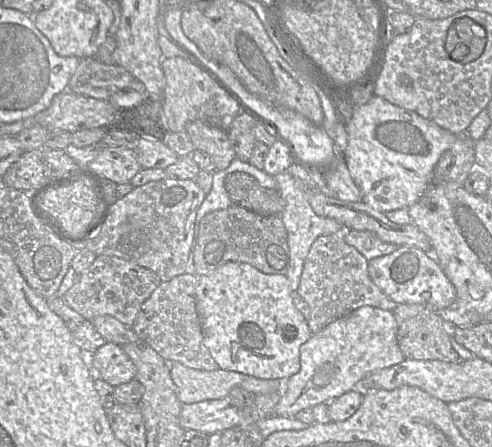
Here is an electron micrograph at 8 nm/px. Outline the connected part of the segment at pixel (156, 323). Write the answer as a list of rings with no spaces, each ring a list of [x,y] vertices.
[[[183,273],[161,282],[143,302],[132,325],[139,341],[147,343],[166,361],[178,361],[198,370],[215,370],[219,366],[204,344],[200,316],[196,309],[196,274]]]

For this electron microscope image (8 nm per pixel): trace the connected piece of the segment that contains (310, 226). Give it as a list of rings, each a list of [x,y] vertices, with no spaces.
[[[284,171],[278,173],[274,176],[274,179],[286,202],[286,206],[280,214],[280,217],[287,231],[290,250],[290,266],[287,277],[290,280],[291,290],[297,292],[303,266],[313,242],[322,235],[340,234],[343,232],[344,227],[338,221],[332,218],[319,216],[313,211],[307,200],[307,189],[311,188],[311,186],[295,177],[291,172]]]

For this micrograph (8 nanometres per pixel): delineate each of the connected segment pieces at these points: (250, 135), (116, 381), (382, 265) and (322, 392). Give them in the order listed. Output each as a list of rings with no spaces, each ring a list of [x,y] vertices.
[[[243,110],[234,118],[227,134],[235,150],[236,157],[243,162],[248,162],[257,142],[254,127],[257,117]]]
[[[107,342],[91,356],[85,364],[93,371],[94,380],[101,378],[113,387],[135,379],[137,369],[121,345]]]
[[[400,246],[392,253],[368,262],[372,282],[396,304],[423,304],[438,311],[456,300],[456,289],[436,259],[414,246]]]
[[[362,306],[333,321],[314,333],[300,346],[300,370],[289,378],[280,378],[281,399],[274,415],[294,417],[299,411],[321,403],[329,403],[348,391],[359,389],[360,382],[370,373],[391,367],[405,359],[397,342],[397,322],[393,311]]]

